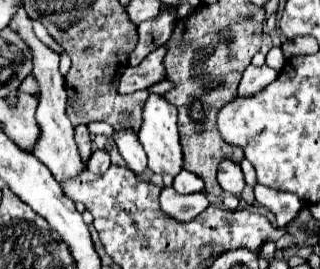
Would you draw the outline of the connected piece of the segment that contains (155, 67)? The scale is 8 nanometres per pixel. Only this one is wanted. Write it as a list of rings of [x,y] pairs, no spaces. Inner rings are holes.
[[[159,47],[155,49],[149,57],[145,57],[145,61],[137,67],[127,67],[125,73],[121,75],[121,87],[119,93],[127,95],[127,93],[135,93],[139,89],[147,89],[151,85],[155,85],[157,81],[165,79],[165,67],[163,67],[163,57],[167,53],[167,47]]]

